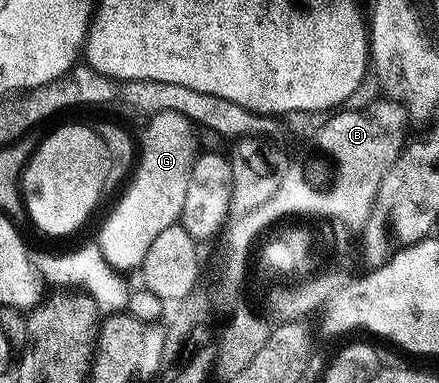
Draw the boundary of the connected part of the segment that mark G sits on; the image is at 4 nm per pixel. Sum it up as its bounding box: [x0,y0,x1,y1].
[95,112,199,272]

